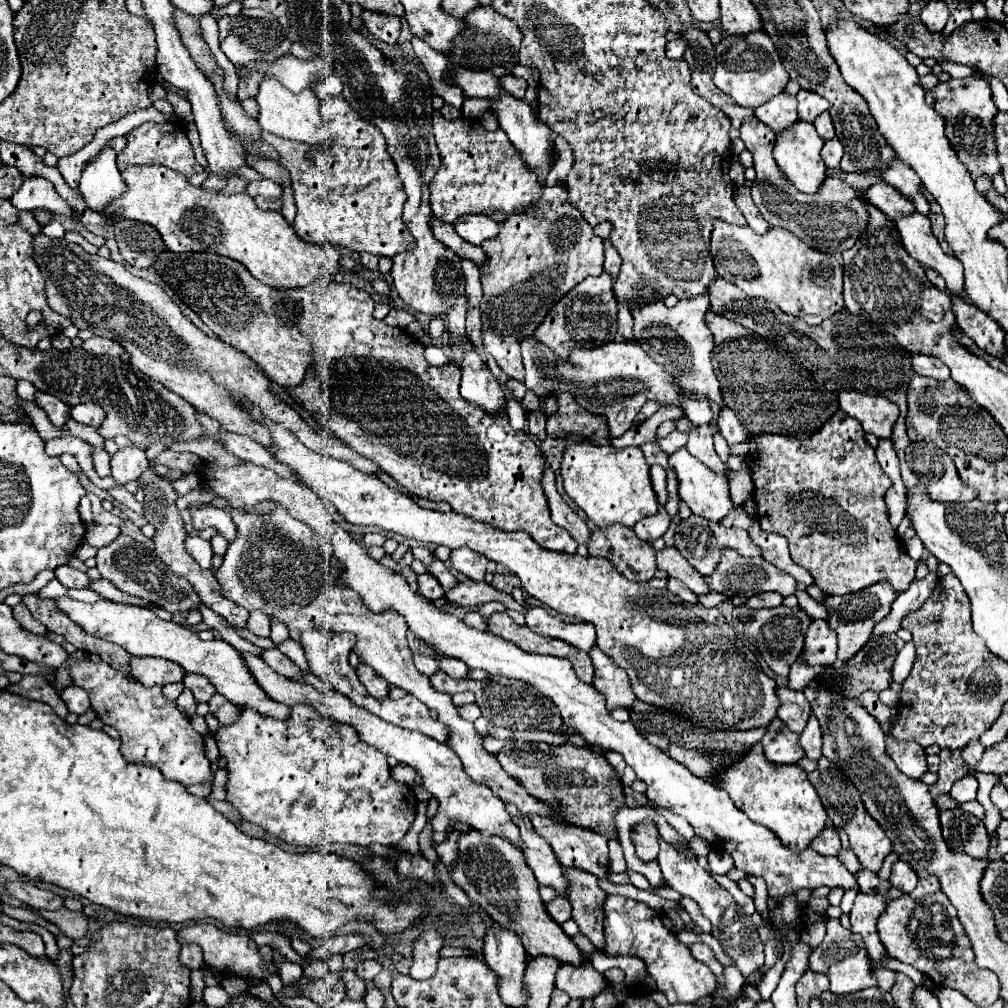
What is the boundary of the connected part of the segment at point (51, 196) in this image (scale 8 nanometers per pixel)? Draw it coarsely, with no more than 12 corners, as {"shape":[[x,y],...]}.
{"shape":[[29,176],[11,198],[17,210],[43,208],[71,216],[69,204],[41,176]]}

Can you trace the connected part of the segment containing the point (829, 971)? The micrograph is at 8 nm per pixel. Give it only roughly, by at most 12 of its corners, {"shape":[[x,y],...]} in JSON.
{"shape":[[827,920],[809,968],[833,994],[875,986],[861,936]]}

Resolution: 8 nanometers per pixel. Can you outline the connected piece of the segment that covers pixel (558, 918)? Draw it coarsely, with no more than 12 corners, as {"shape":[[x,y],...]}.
{"shape":[[557,896],[547,912],[557,924],[571,920],[571,902]]}

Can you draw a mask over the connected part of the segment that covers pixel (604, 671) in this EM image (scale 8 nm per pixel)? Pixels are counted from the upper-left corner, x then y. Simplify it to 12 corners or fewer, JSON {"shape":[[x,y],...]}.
{"shape":[[599,648],[589,652],[593,686],[607,710],[629,708],[637,700],[631,680]]}

